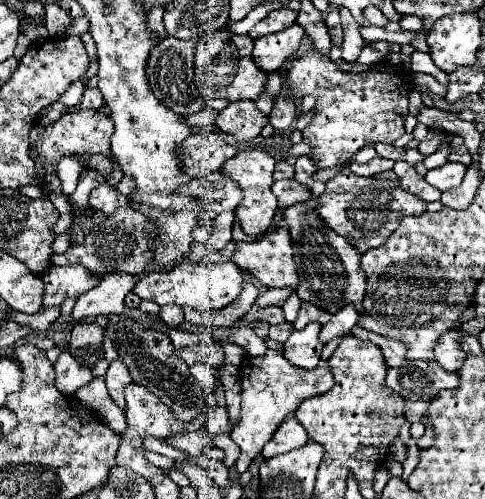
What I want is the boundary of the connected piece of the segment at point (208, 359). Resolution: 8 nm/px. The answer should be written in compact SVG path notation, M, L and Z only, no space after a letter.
M196 344L196 346L188 346L178 350L176 354L180 354L180 358L184 358L184 362L188 362L188 366L192 366L194 362L204 362L212 368L218 368L218 364L224 360L224 350L222 344Z

